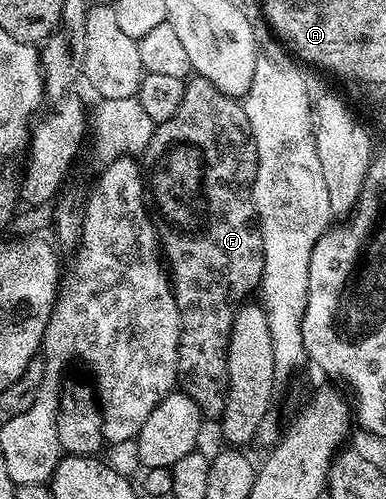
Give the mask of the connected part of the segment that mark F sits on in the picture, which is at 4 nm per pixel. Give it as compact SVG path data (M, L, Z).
M190 77L185 82L179 112L154 129L143 153L143 162L147 167L147 190L155 207L159 250L171 275L173 295L181 317L177 382L206 419L217 420L222 417L225 399L229 396L227 352L233 317L248 299L245 297L260 287L265 263L263 236L252 196L253 182L257 178L257 149L244 105L238 99L219 92L211 80Z

